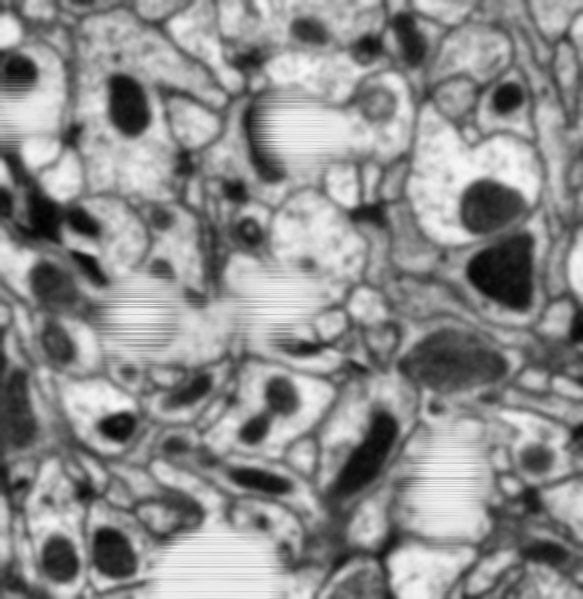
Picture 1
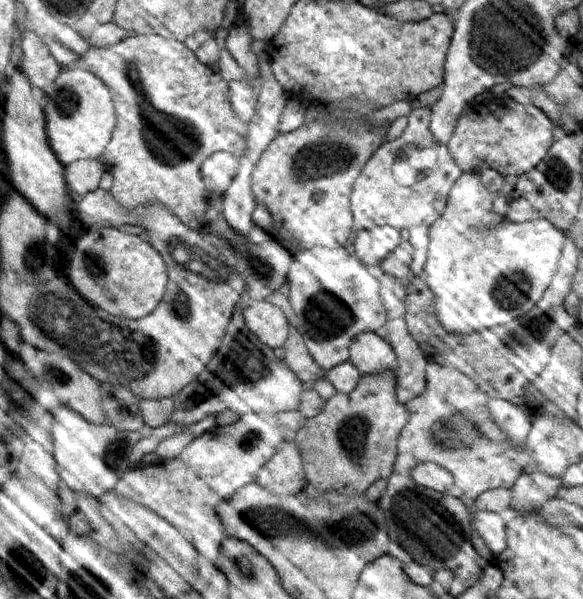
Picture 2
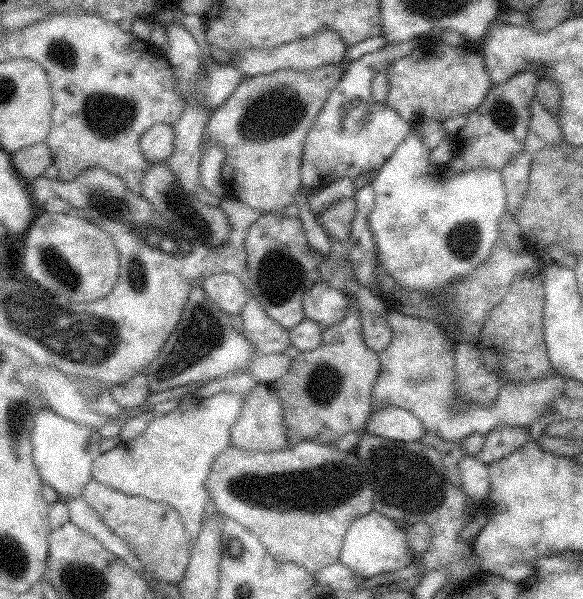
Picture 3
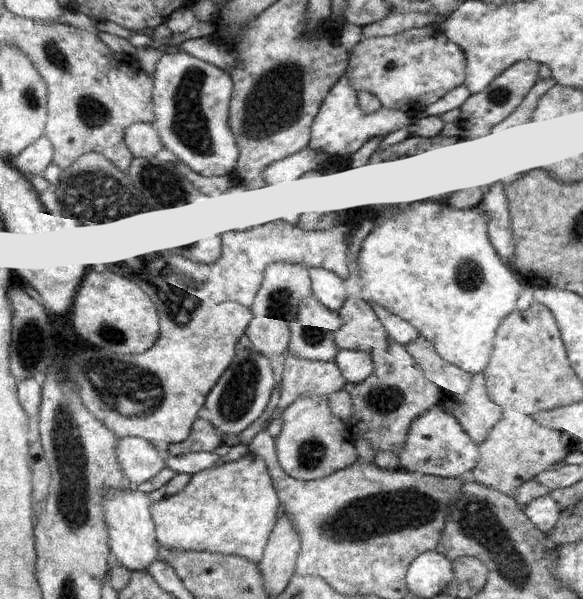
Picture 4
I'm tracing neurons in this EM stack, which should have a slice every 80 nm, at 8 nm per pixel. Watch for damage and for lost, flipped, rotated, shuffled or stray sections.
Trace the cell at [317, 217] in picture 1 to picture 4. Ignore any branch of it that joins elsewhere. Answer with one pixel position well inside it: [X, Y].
[275, 310]

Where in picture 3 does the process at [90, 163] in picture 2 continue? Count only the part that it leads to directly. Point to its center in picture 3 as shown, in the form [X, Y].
[32, 160]

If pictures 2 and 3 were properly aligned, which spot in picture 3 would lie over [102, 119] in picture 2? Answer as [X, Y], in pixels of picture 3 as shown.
[43, 106]

